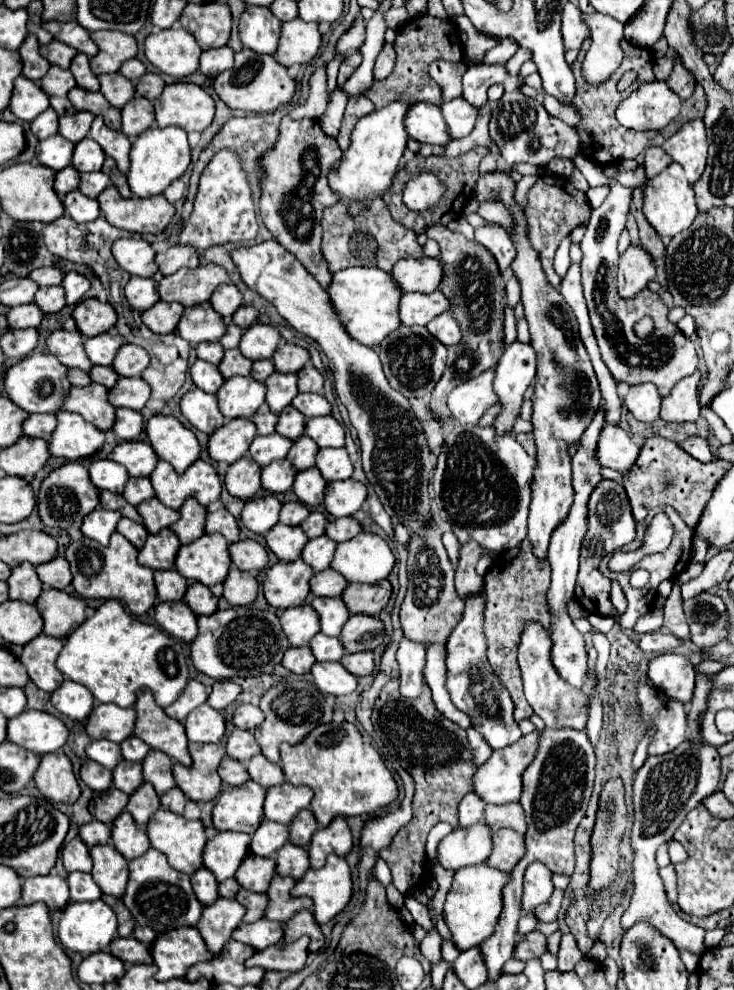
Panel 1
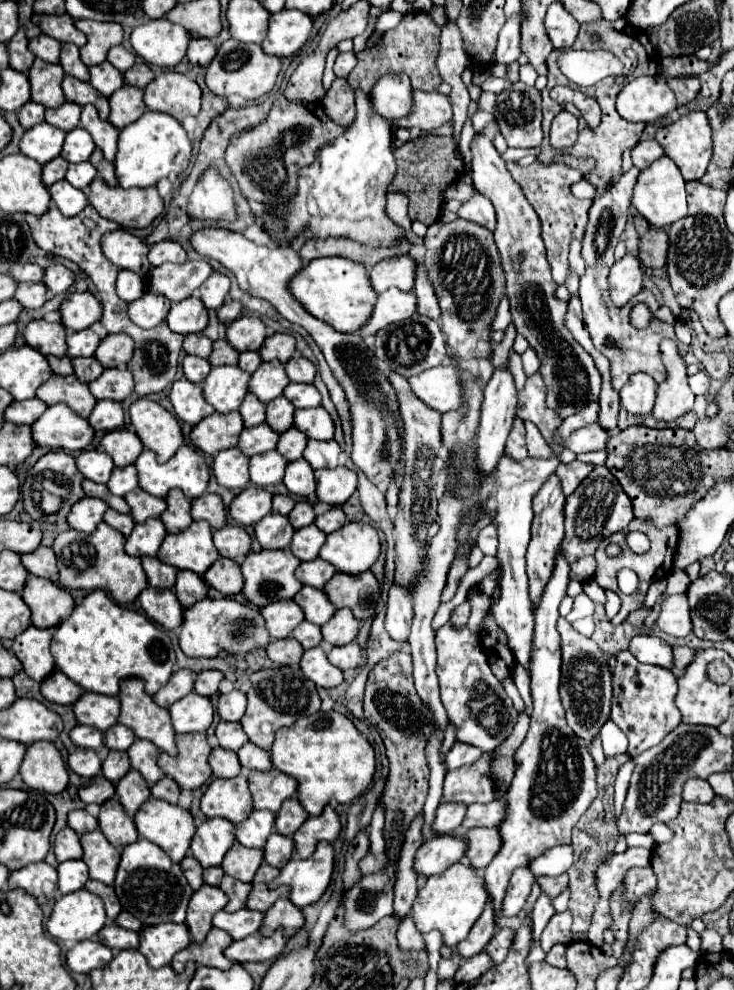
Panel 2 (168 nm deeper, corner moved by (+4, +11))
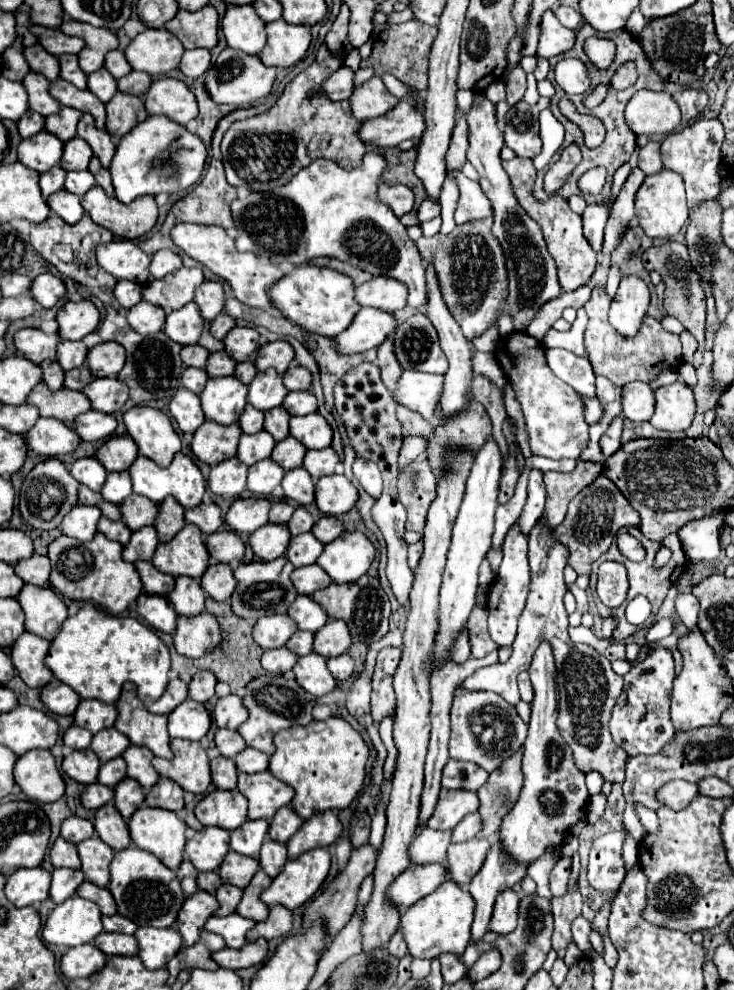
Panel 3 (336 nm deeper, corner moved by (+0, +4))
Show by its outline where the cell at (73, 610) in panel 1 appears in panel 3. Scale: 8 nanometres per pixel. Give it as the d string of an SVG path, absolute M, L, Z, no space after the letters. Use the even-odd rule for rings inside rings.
M26 584L16 598L26 614L26 630L52 641L68 618L66 604L48 586Z

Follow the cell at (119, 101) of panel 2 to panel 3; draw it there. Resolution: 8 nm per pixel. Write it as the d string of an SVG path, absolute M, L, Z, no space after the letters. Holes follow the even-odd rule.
M118 92L118 96L114 96L106 104L106 114L108 114L106 130L114 138L126 136L126 132L130 132L136 124L148 118L142 98L132 94L122 94L122 92Z

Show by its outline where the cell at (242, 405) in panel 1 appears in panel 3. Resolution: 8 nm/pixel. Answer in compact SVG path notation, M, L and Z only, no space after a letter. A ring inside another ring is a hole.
M236 376L210 378L200 394L202 410L208 420L218 424L234 424L244 412L248 386Z

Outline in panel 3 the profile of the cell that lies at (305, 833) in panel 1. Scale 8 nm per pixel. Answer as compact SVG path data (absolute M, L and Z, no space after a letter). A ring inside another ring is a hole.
M282 806L276 816L272 818L270 822L270 838L276 840L276 842L282 842L286 844L290 840L290 836L294 836L294 832L298 832L298 828L302 826L302 818L294 812L292 806Z

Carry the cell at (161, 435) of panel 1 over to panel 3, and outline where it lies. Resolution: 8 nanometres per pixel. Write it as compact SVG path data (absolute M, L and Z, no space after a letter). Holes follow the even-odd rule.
M134 406L128 412L124 412L124 424L126 424L126 430L132 436L132 440L138 444L140 454L154 460L160 468L170 466L170 460L180 450L180 436L176 434L170 418L164 412L150 408L150 406Z

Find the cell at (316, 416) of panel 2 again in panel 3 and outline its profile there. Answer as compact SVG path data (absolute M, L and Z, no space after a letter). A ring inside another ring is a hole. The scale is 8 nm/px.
M318 412L308 416L292 416L290 436L300 440L306 448L328 448L332 444L332 428Z

